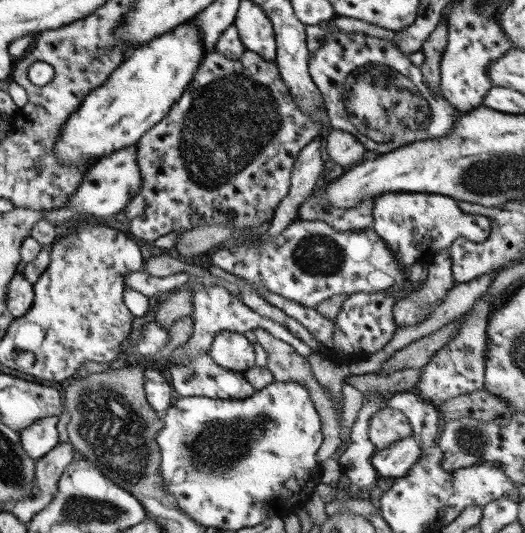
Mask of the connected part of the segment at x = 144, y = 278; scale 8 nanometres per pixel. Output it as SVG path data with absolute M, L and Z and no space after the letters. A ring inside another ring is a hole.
M144 270L130 272L123 279L125 288L133 289L145 296L148 300L153 298L153 295L177 290L189 280L189 276L185 272L179 271L169 276L155 277L147 274Z

